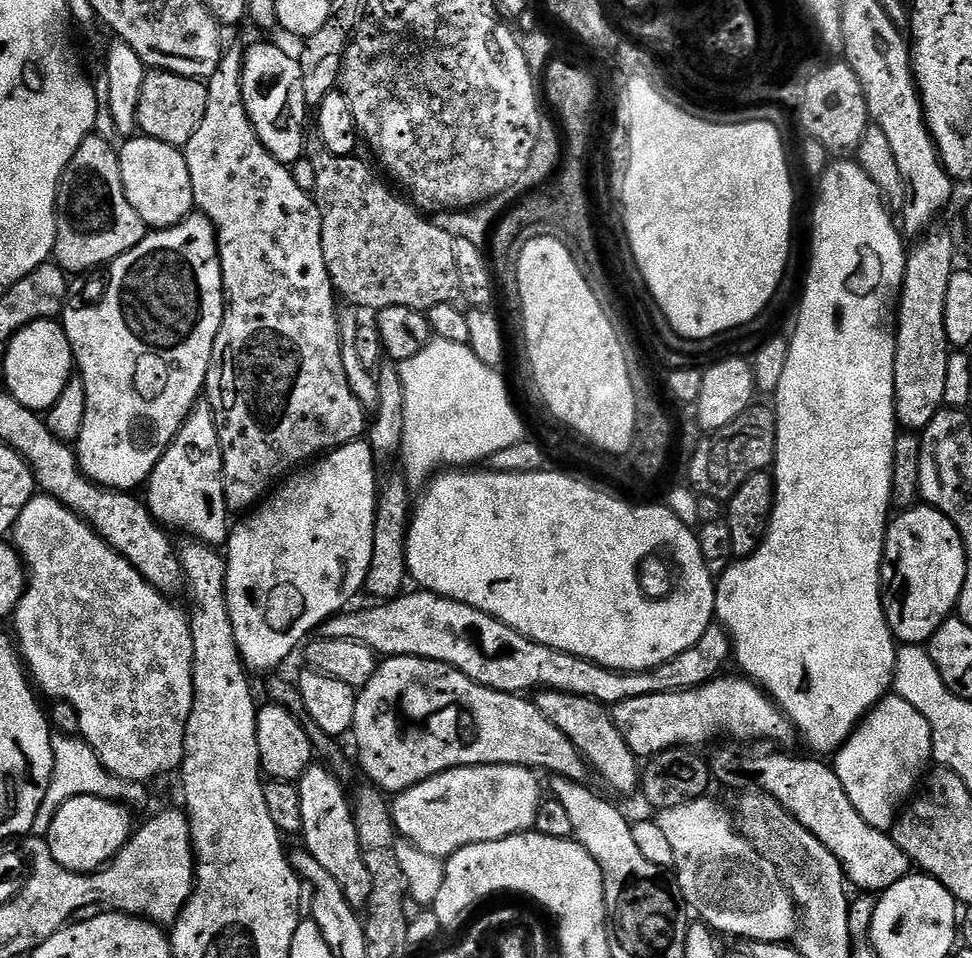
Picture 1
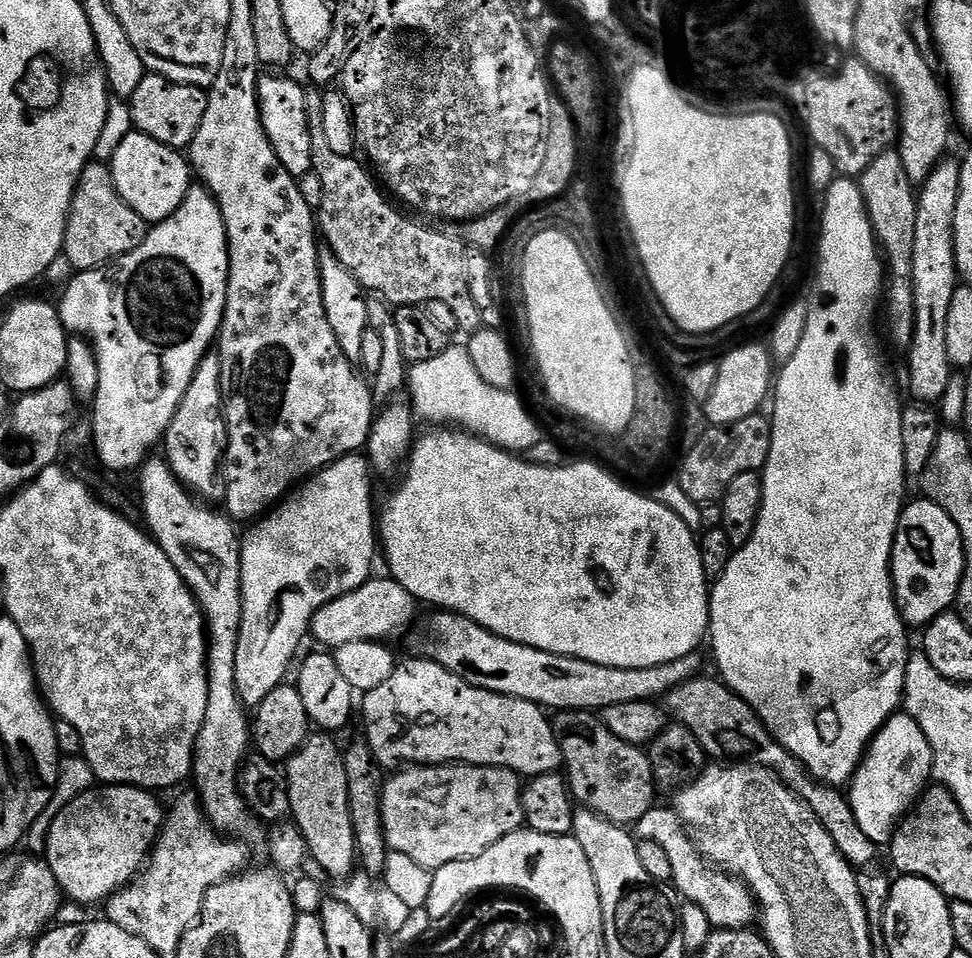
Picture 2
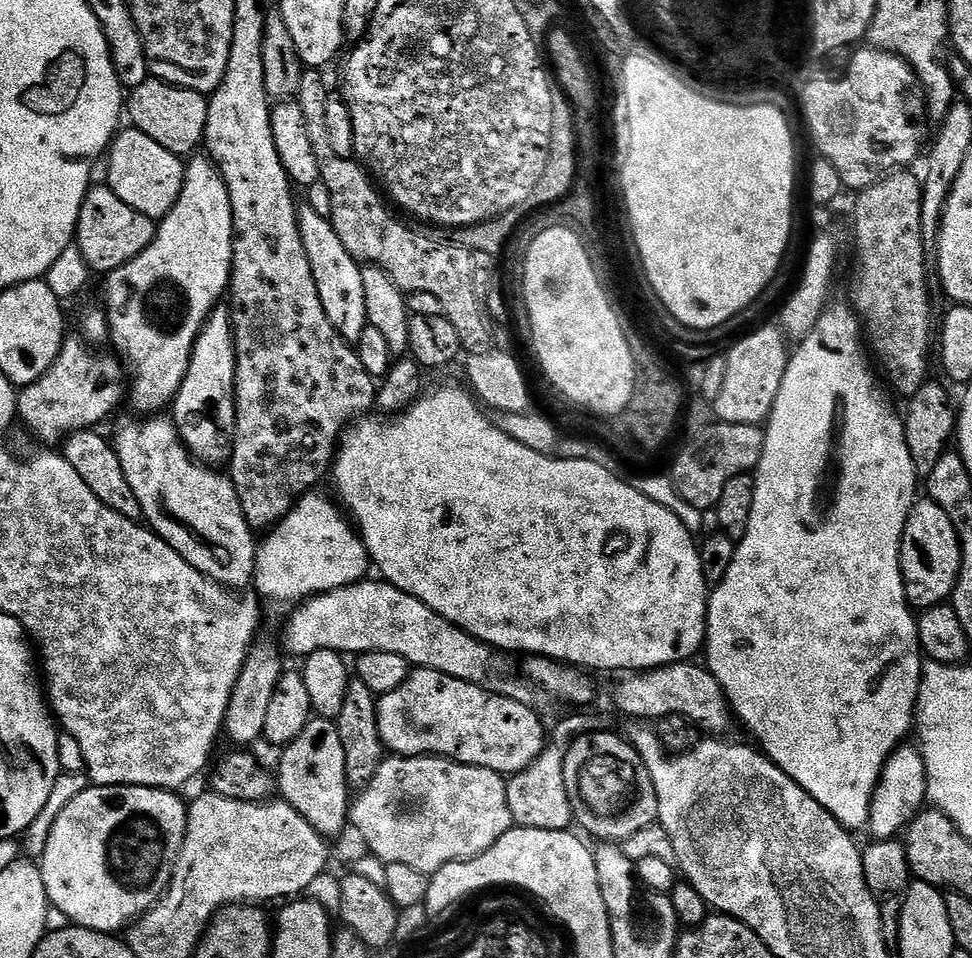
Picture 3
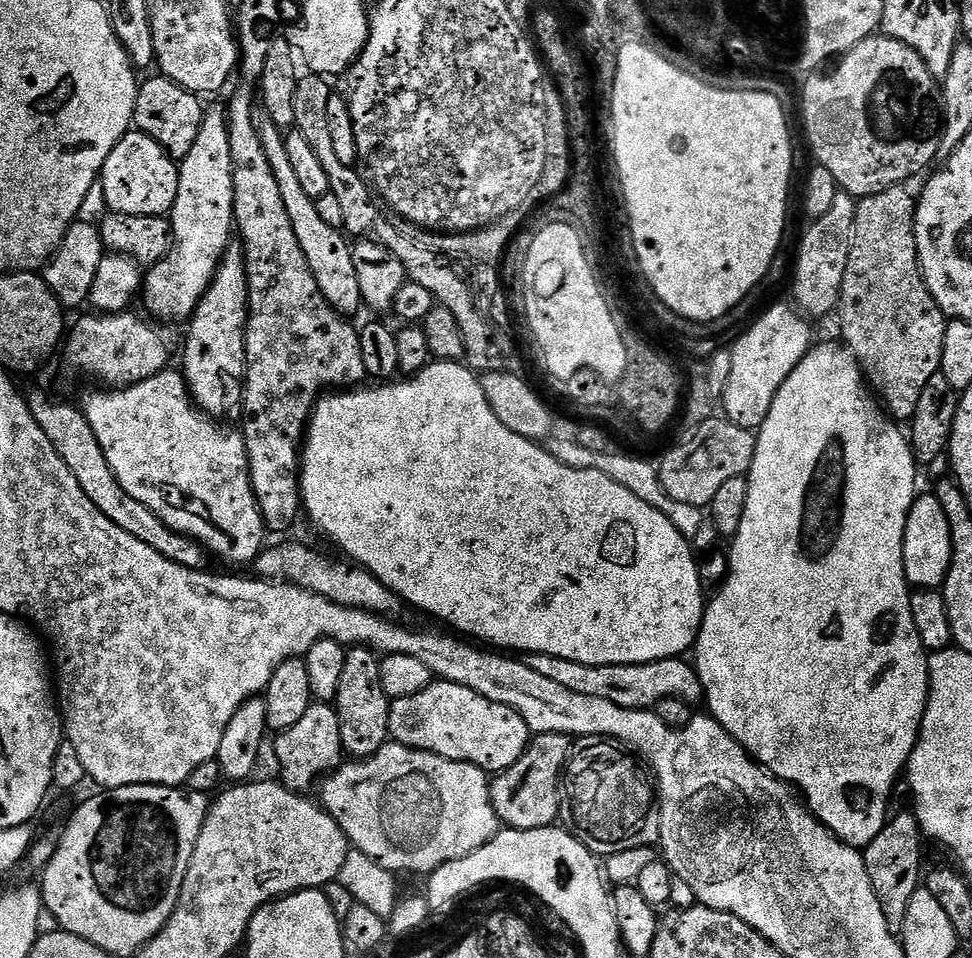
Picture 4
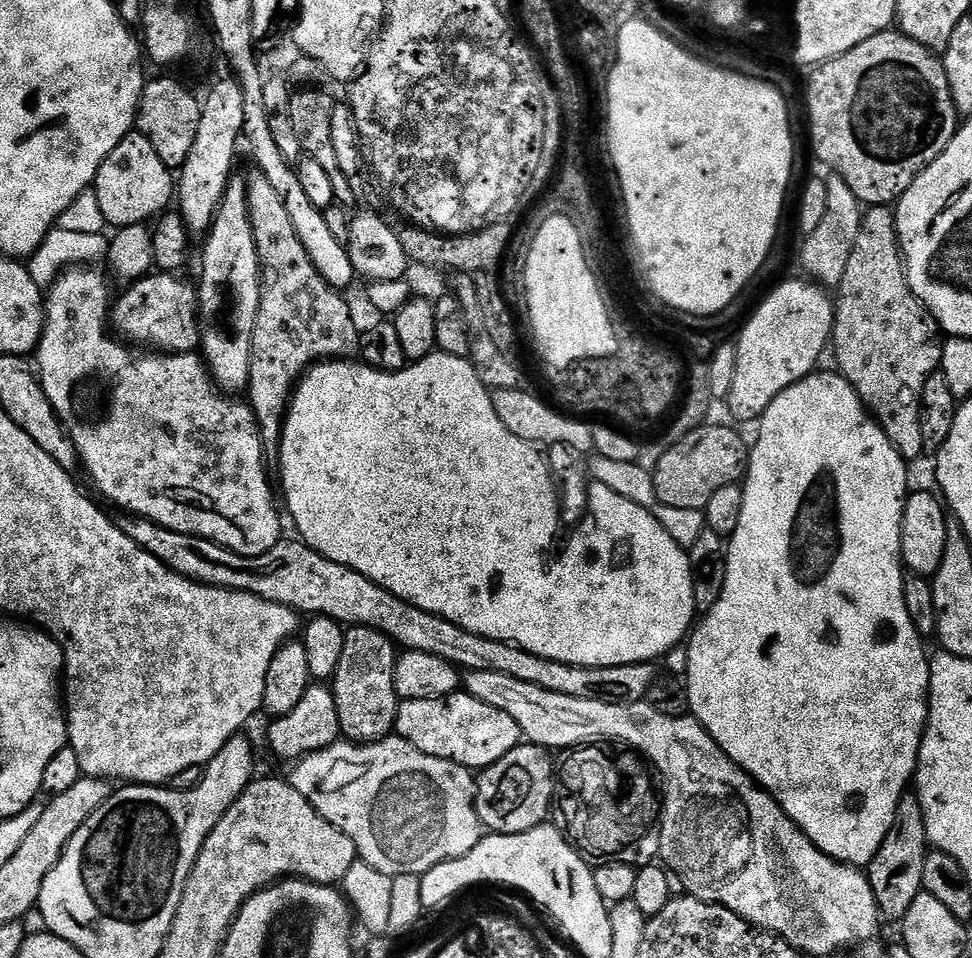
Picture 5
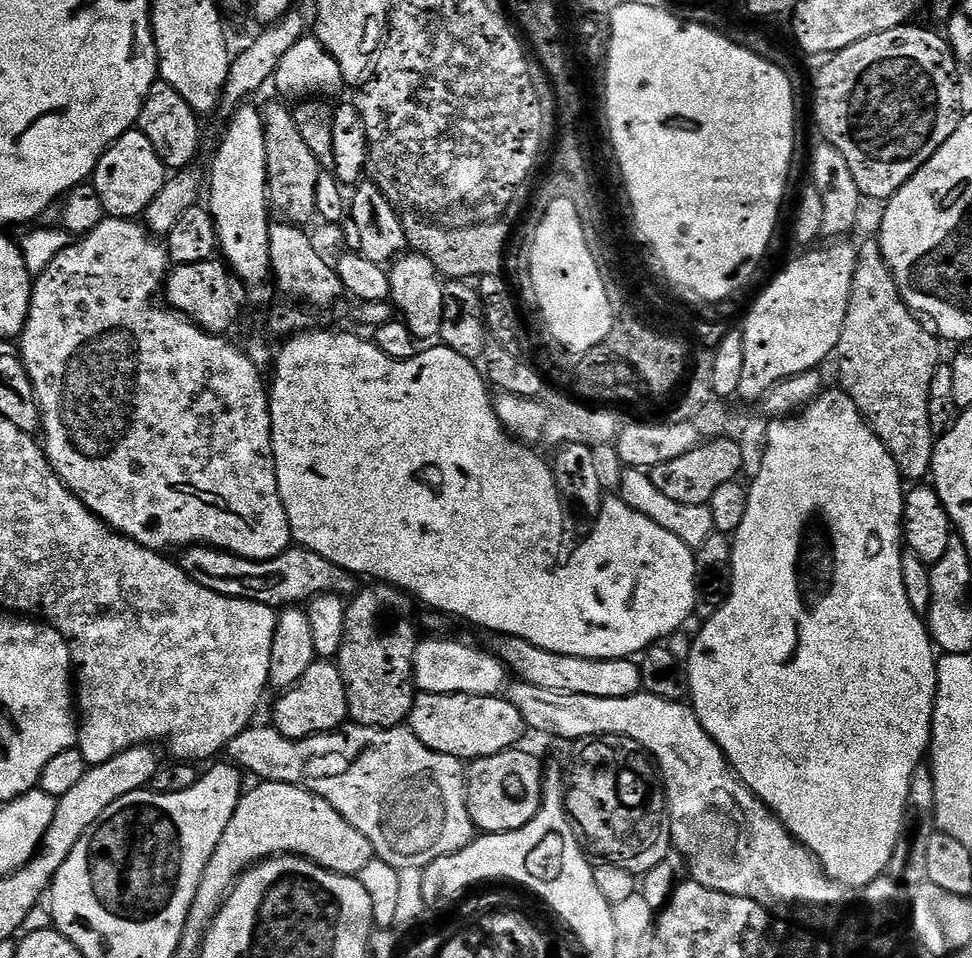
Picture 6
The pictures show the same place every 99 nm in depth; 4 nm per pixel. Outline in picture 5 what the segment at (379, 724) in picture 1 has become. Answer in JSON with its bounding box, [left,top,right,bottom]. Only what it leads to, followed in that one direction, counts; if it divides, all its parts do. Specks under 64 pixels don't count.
[395,690,522,770]

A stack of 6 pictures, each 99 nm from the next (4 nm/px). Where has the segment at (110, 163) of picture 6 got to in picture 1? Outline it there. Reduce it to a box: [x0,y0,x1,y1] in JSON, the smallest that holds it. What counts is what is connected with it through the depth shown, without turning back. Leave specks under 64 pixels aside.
[118,134,194,230]

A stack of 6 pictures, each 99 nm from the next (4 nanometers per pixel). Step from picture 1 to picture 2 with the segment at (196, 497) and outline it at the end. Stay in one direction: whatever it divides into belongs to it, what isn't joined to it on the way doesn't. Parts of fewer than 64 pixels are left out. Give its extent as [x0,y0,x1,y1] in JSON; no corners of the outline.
[162,354,228,498]

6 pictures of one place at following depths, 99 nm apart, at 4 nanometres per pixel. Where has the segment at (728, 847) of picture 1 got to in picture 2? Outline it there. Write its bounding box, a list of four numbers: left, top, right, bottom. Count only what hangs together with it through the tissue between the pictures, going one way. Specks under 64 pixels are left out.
[634,806,758,929]

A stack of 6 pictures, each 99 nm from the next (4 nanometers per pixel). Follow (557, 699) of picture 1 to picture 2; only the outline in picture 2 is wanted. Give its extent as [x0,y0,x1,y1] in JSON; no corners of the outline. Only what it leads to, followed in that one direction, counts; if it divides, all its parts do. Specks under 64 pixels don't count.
[554,711,658,826]

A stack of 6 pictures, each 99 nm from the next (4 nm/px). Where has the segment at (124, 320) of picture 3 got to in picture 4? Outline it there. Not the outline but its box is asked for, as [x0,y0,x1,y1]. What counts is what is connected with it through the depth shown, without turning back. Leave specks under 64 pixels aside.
[142,103,234,322]

